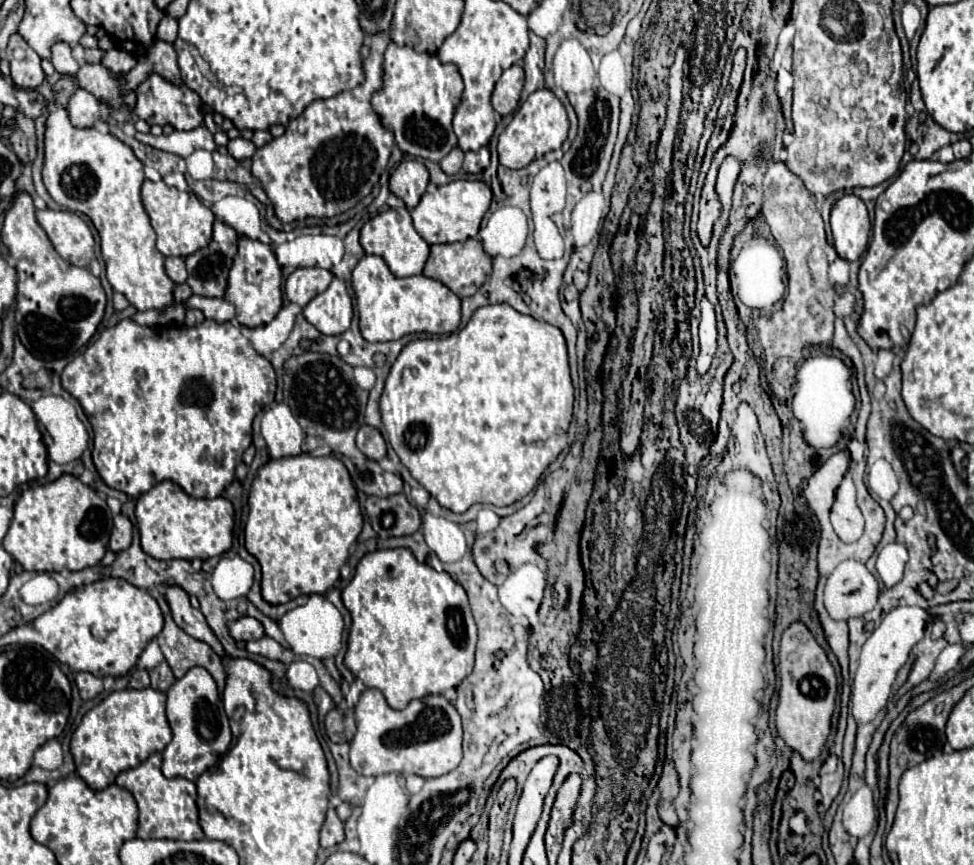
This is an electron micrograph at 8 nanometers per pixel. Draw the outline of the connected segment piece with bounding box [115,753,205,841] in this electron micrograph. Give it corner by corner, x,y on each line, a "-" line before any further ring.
153,753
147,761
139,767
123,771
117,781
119,787
127,789
137,805
139,805
139,831
137,837
141,839
181,839
193,841
203,839
203,829
199,825
199,811
197,811
197,787
193,781
175,777
167,779
161,773
161,753

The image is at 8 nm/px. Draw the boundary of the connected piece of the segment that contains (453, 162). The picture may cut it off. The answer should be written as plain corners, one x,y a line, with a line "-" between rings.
455,147
447,157
443,157
441,159
441,169
447,173
447,175
455,175
459,169
461,169
461,165
463,165
463,151
459,149
459,147

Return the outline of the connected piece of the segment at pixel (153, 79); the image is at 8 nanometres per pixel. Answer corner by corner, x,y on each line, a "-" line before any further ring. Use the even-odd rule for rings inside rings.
151,73
149,79
137,87
137,105
135,105
133,113
139,119
147,121
149,125
169,123
175,129
189,131
189,129
195,129
203,123
203,113
199,109
199,103
201,103
199,95
195,95
195,91
191,91
187,85
171,85
163,77
159,77
157,73

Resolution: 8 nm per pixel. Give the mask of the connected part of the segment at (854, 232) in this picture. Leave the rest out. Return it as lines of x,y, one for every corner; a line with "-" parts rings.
843,195
831,211
833,245
841,259
857,261
869,243
871,221
865,203
855,195

